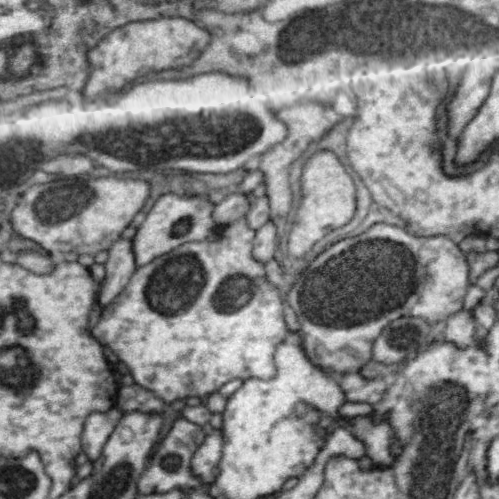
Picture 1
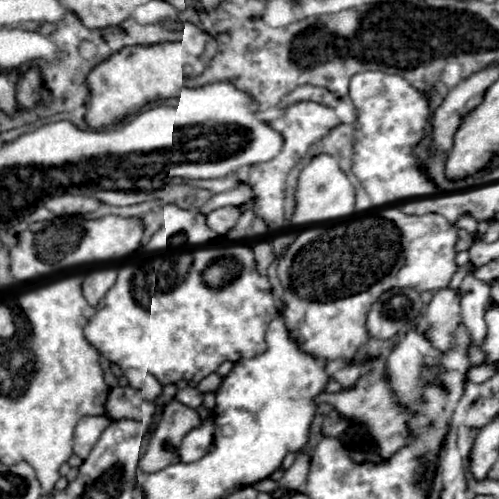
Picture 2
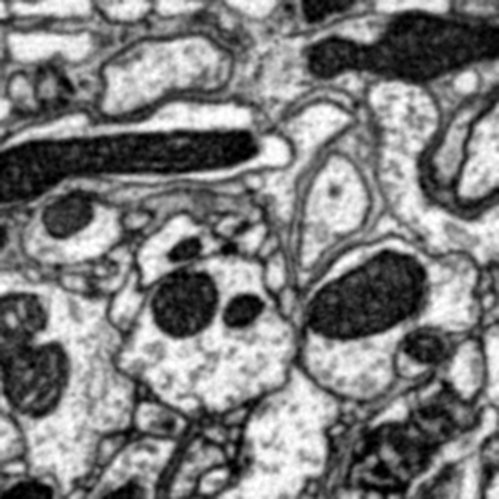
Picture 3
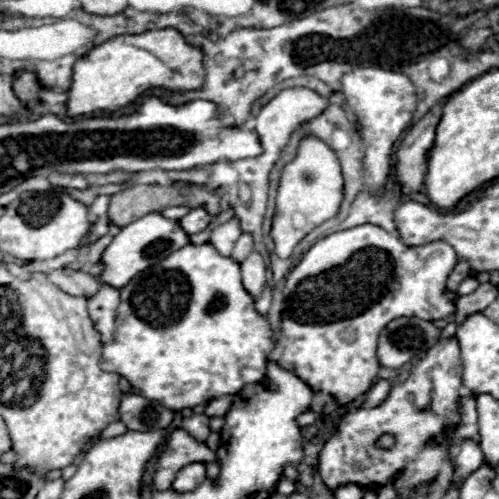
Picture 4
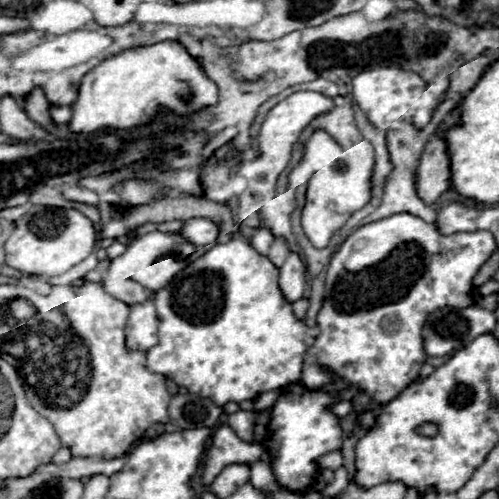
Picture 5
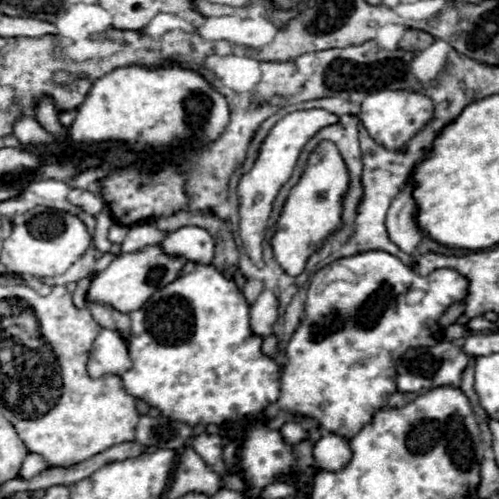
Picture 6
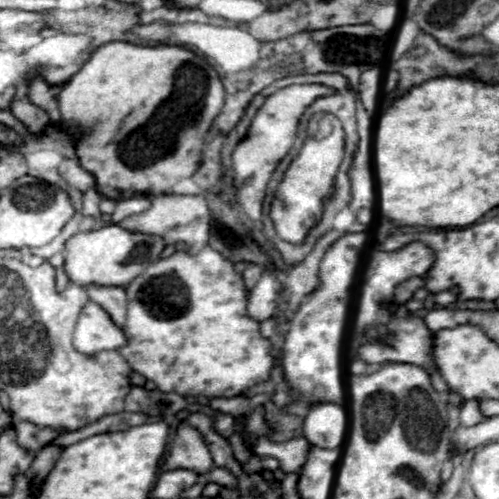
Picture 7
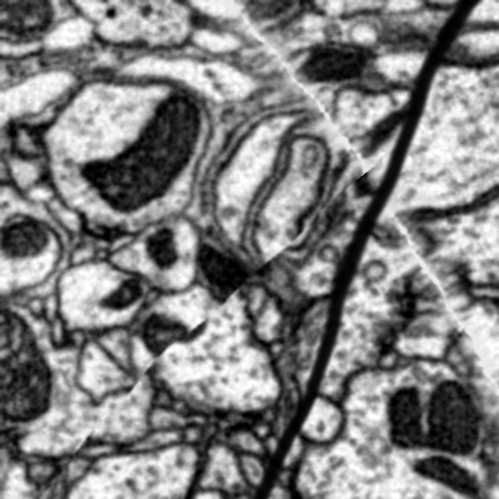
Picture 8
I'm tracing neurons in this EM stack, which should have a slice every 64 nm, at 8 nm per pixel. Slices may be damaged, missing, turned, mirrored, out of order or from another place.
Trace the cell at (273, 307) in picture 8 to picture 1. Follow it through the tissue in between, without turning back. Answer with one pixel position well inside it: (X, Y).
(265, 240)

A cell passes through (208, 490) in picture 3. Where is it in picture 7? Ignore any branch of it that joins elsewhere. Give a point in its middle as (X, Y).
(169, 484)

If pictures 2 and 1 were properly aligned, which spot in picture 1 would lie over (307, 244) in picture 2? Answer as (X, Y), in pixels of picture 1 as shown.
(316, 270)

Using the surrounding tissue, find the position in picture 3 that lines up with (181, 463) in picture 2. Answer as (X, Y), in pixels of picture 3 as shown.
(203, 493)

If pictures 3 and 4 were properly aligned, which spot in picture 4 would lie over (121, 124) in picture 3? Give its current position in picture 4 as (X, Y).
(98, 115)

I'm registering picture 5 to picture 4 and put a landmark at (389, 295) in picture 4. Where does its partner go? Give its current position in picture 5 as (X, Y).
(429, 283)

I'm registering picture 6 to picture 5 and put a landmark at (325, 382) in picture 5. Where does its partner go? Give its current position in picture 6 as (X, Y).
(292, 410)

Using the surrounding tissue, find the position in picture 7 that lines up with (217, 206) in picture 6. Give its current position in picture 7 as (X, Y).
(217, 178)

